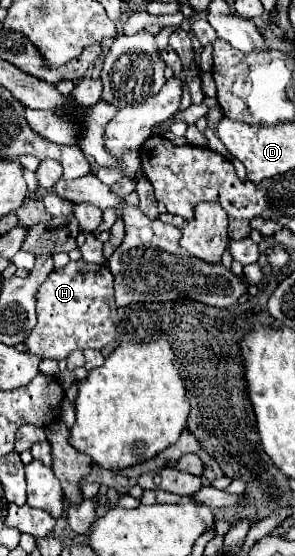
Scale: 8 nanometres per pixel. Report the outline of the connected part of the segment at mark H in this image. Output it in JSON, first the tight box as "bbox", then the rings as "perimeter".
{"bbox":[26,260,116,360],"perimeter":[[[84,260],[70,262],[54,270],[36,292],[38,324],[26,340],[28,352],[40,358],[62,360],[74,350],[102,350],[116,338],[116,304],[114,304],[114,276],[108,266],[88,264]]]}

